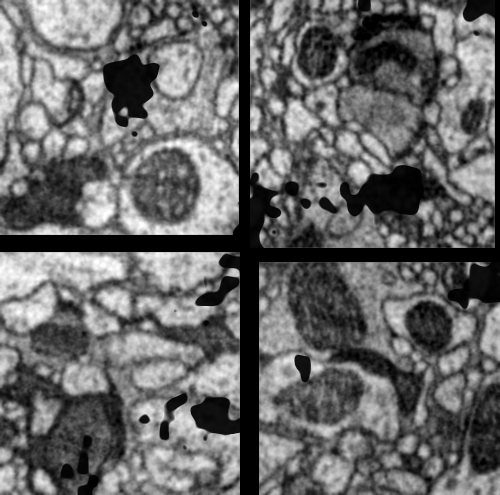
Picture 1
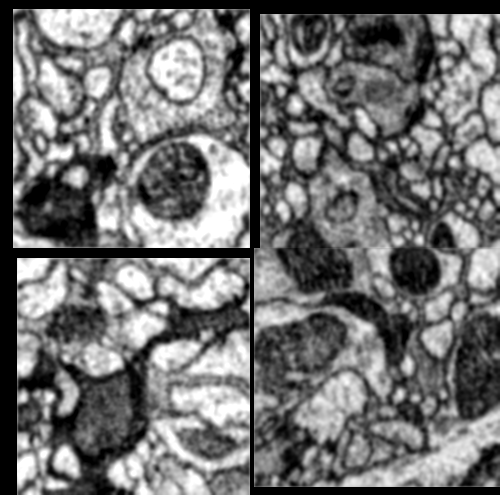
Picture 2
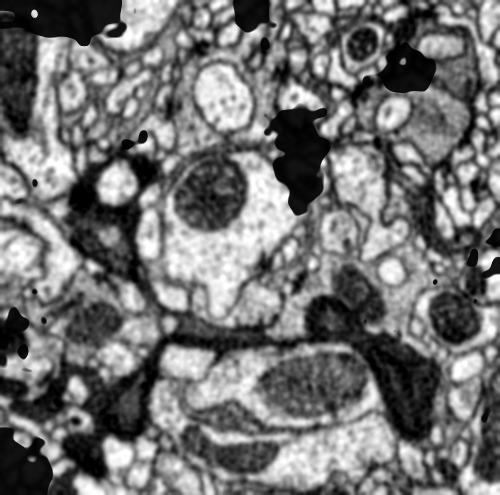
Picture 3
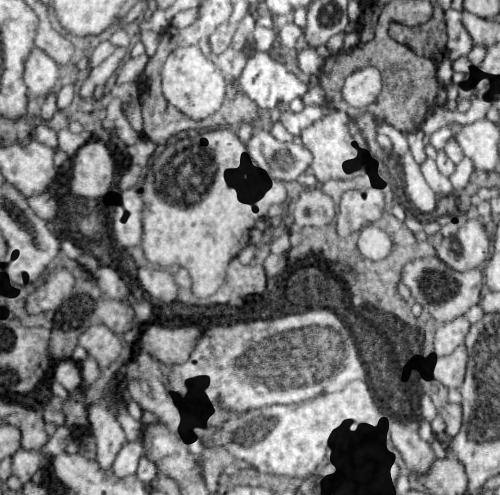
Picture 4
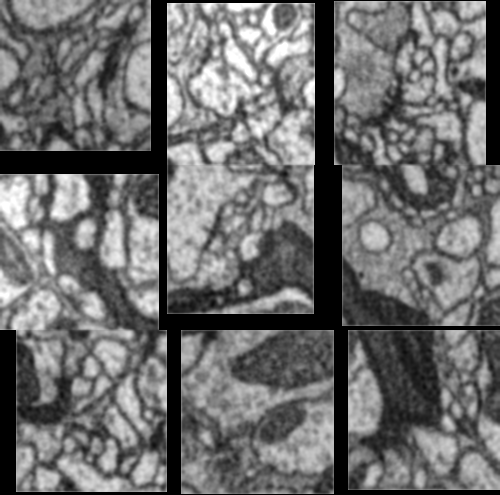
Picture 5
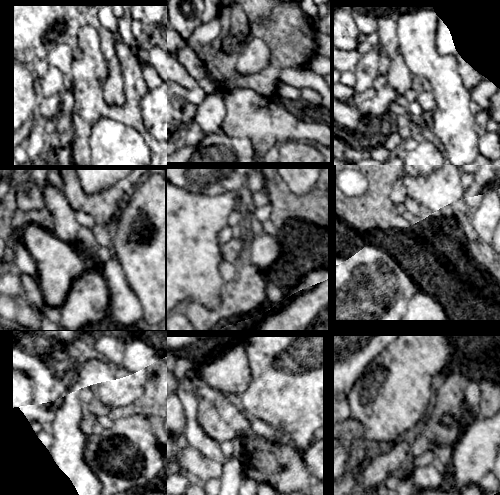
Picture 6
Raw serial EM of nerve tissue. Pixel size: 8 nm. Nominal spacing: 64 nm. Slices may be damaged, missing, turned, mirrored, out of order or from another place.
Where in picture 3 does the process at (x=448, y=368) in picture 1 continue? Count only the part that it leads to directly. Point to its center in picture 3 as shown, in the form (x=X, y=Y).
(x=471, y=365)

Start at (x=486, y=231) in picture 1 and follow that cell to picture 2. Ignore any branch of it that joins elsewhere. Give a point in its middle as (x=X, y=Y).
(x=487, y=210)

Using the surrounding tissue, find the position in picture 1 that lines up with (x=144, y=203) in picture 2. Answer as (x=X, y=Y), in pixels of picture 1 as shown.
(x=134, y=207)

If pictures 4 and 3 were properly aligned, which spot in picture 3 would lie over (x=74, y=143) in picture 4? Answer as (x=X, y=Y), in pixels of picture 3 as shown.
(x=101, y=155)

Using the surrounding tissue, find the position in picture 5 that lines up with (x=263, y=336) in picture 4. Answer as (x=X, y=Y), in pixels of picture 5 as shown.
(x=273, y=336)

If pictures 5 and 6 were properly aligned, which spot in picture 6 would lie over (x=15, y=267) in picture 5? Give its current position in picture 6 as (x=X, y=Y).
(x=54, y=354)

